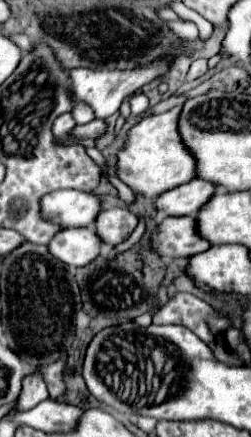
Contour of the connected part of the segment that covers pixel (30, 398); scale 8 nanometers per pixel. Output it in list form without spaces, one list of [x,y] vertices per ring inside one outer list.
[[[37,367],[37,371],[33,371],[31,375],[27,375],[27,377],[23,379],[23,391],[21,391],[21,395],[19,395],[17,409],[31,409],[31,407],[35,407],[37,403],[41,403],[41,401],[45,401],[45,399],[49,397],[45,379],[41,377],[39,369],[41,369],[41,367]]]

